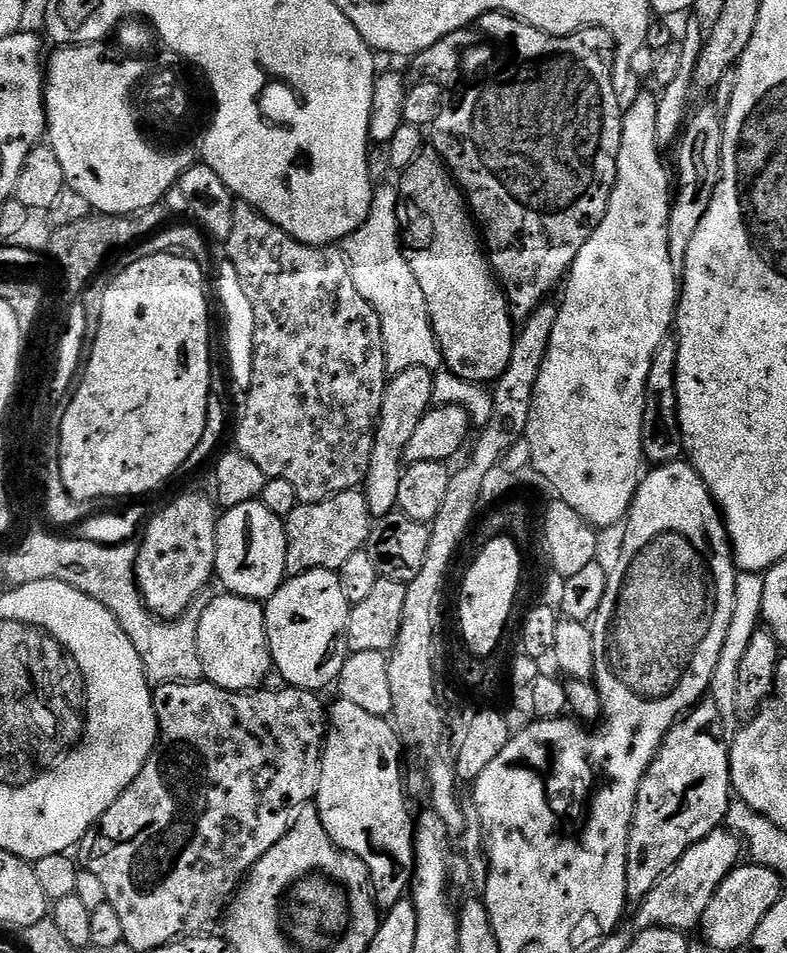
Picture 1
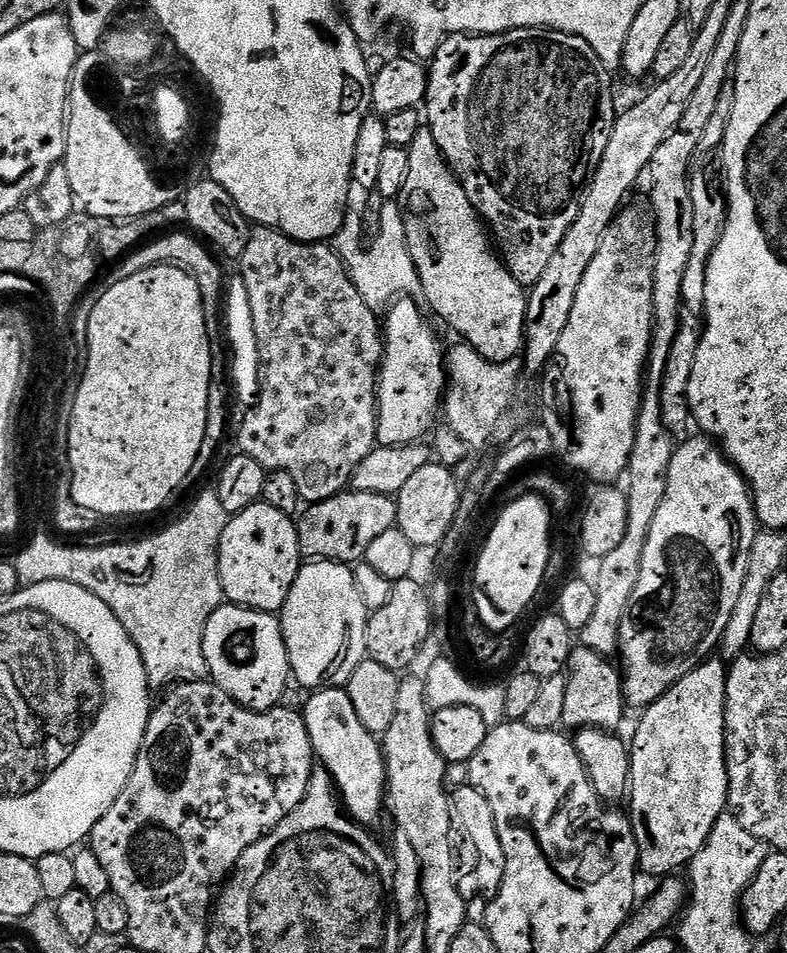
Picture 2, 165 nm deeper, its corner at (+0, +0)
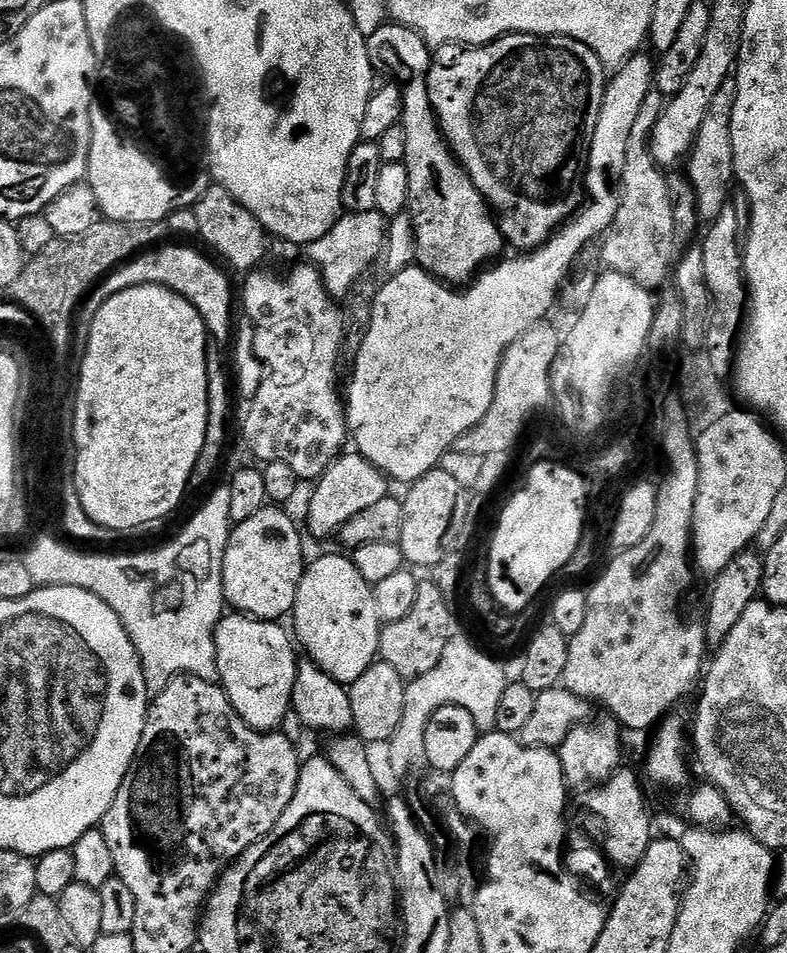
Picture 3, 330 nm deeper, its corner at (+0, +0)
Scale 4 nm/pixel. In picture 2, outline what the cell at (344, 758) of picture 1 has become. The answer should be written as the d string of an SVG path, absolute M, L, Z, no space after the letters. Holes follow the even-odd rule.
M321 688L302 707L306 730L310 734L317 761L324 764L323 771L334 781L348 814L361 826L373 826L380 820L380 807L386 804L388 767L384 761L381 741L354 714L344 688Z

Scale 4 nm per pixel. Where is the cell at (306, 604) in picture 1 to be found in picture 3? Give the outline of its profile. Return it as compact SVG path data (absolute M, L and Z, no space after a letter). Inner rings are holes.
M347 555L320 556L305 567L296 604L290 613L291 620L299 647L308 651L305 652L307 659L313 660L339 684L350 686L366 674L370 665L377 663L382 625L374 607L372 585L358 574Z

